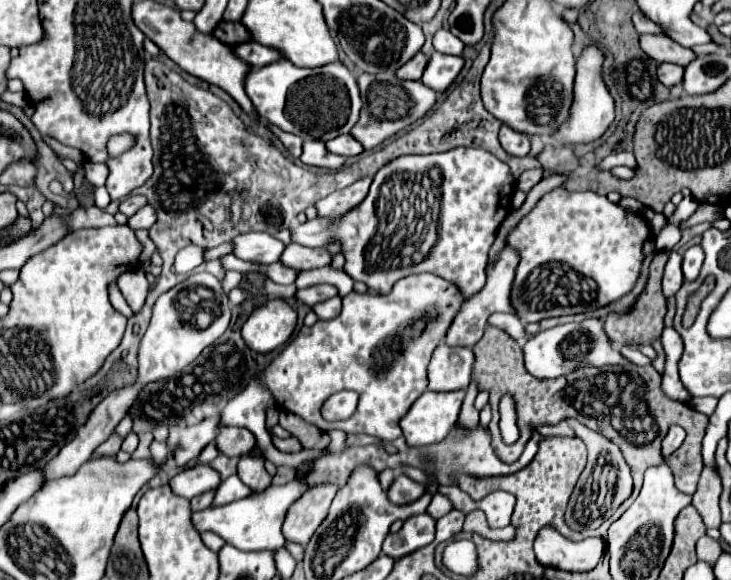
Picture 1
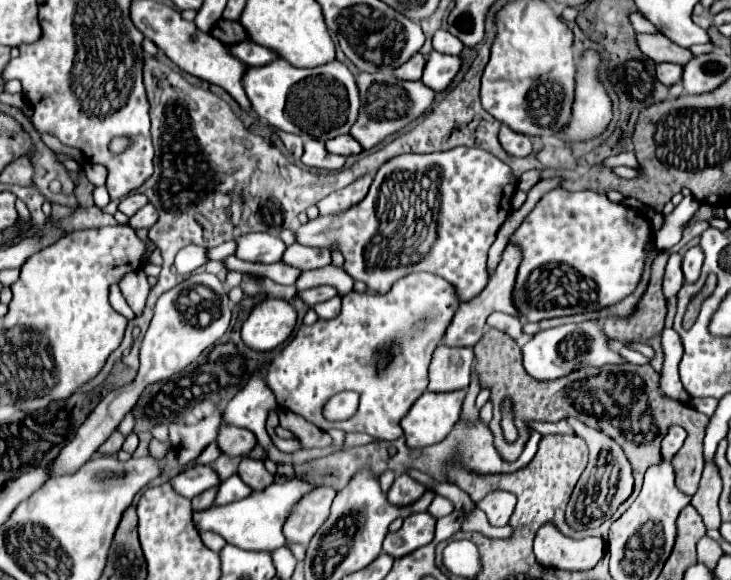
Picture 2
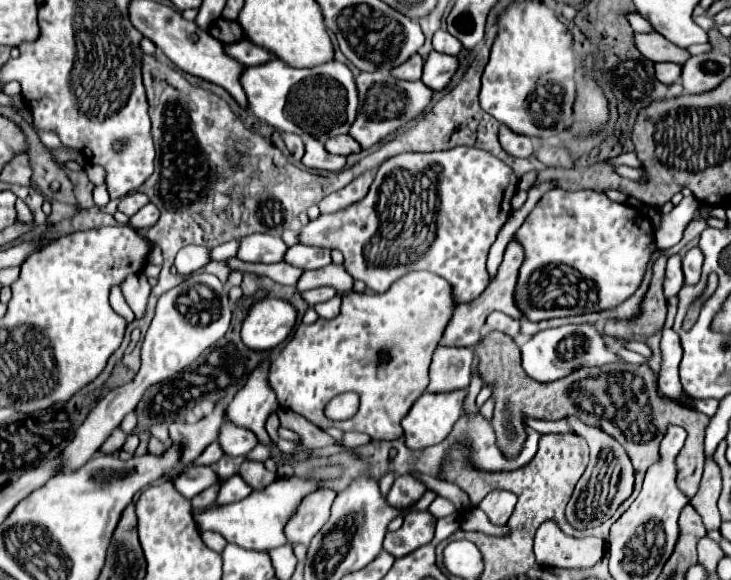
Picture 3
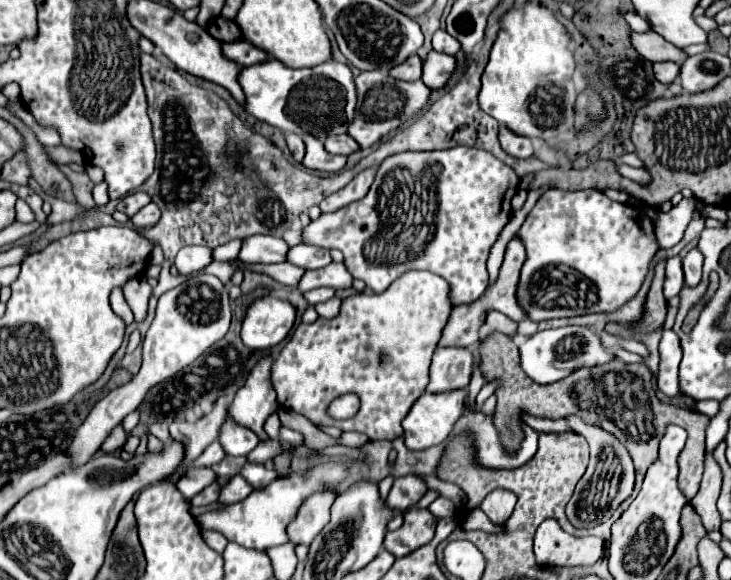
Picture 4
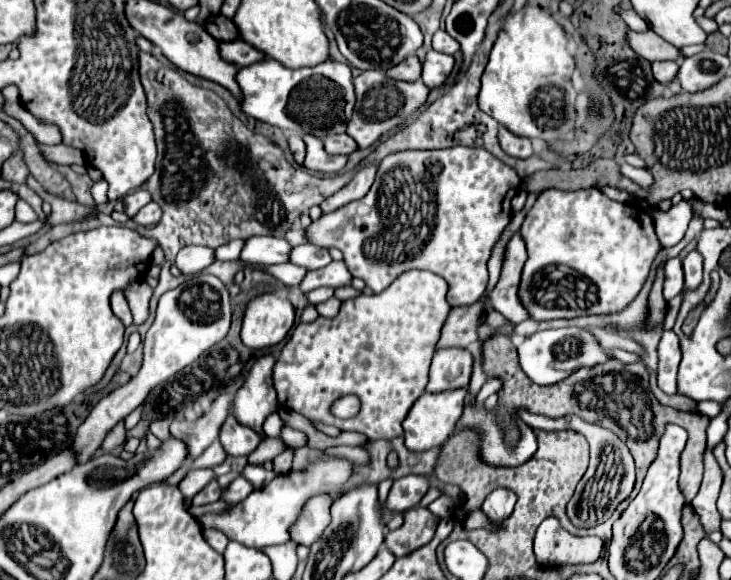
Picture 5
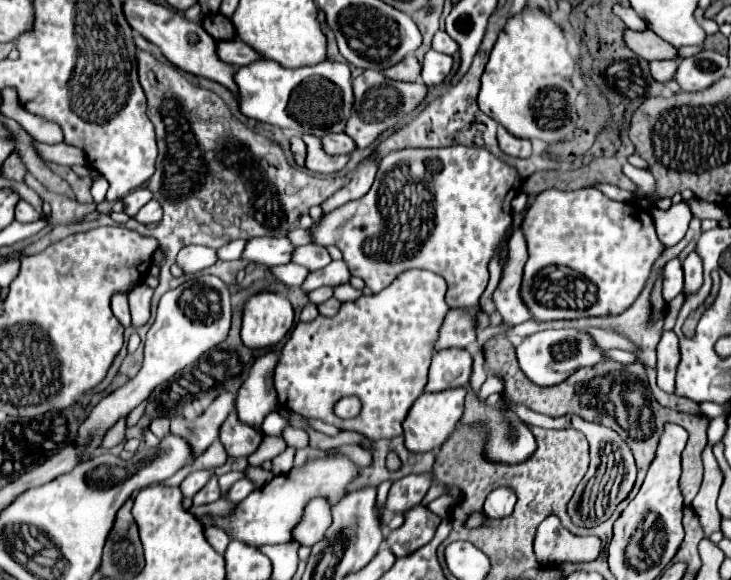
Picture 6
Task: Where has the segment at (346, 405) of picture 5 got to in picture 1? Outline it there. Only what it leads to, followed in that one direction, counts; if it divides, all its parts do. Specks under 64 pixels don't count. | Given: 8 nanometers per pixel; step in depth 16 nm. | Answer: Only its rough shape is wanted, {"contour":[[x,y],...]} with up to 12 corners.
{"contour":[[336,392],[322,404],[322,416],[350,418],[358,396]]}

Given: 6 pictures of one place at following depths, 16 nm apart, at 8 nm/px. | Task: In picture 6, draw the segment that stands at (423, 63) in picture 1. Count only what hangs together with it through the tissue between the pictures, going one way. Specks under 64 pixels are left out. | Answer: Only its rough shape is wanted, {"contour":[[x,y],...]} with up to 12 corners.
{"contour":[[406,56],[400,64],[384,74],[392,80],[416,82],[420,78],[420,62]]}

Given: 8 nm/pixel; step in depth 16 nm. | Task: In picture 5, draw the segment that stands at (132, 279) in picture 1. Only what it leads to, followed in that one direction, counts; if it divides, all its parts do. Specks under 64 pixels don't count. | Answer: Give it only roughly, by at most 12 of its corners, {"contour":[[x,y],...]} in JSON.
{"contour":[[136,280],[124,288],[134,324],[148,318],[152,288],[146,280]]}

